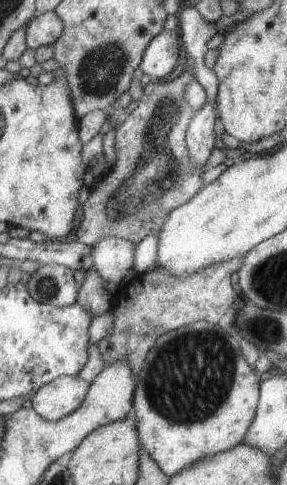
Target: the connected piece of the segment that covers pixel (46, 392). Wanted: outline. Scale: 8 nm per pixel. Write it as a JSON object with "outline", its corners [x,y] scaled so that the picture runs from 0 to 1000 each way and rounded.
{"outline":[[[226,773],[146,796],[105,825],[136,858],[160,868],[199,870],[286,833],[307,804],[310,792],[272,775]]]}

